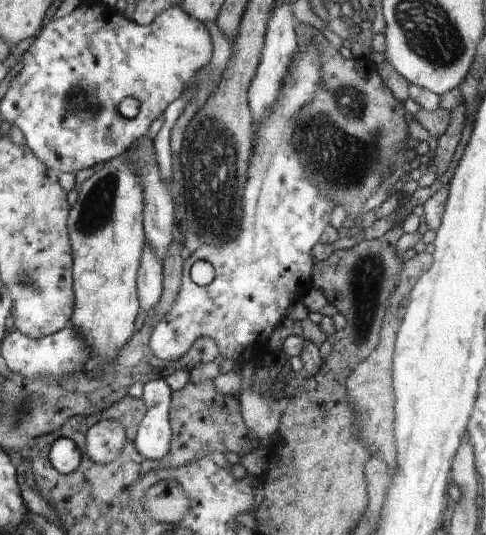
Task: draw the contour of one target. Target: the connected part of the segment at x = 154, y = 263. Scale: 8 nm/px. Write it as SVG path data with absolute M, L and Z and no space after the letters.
M144 243L138 265L140 267L136 275L136 285L139 308L148 312L160 301L160 295L162 295L163 262L152 253L150 245Z

